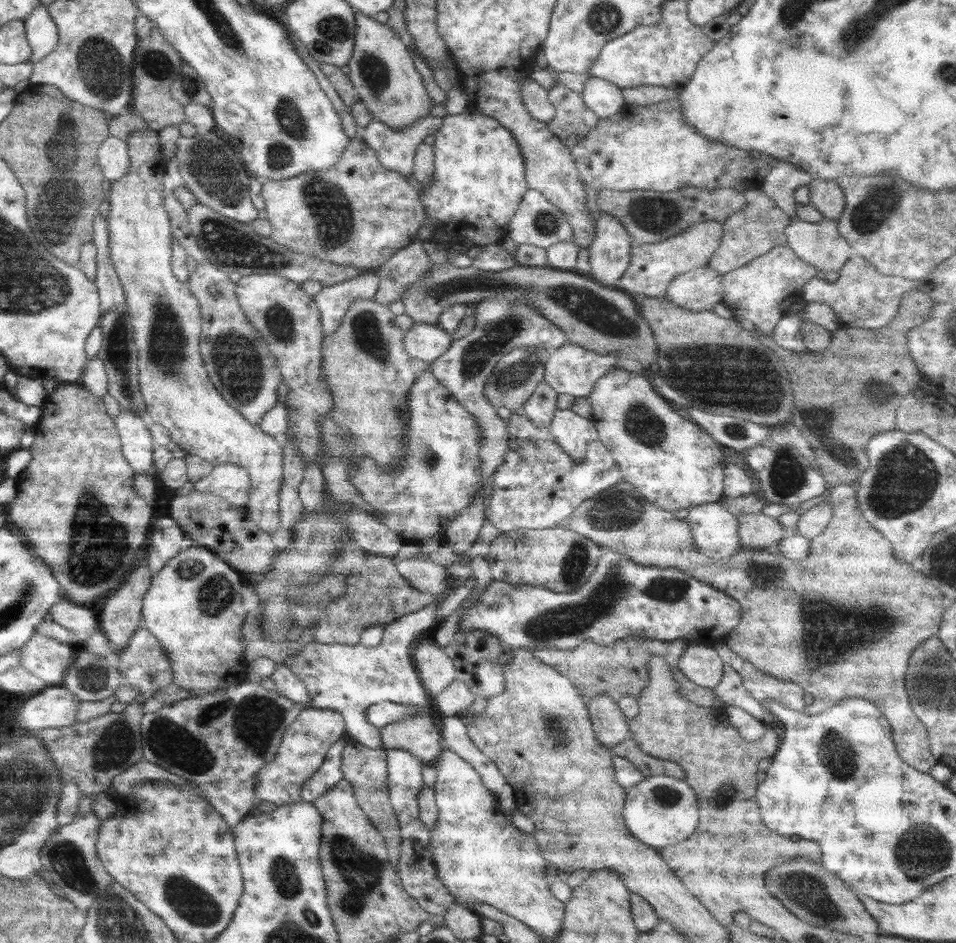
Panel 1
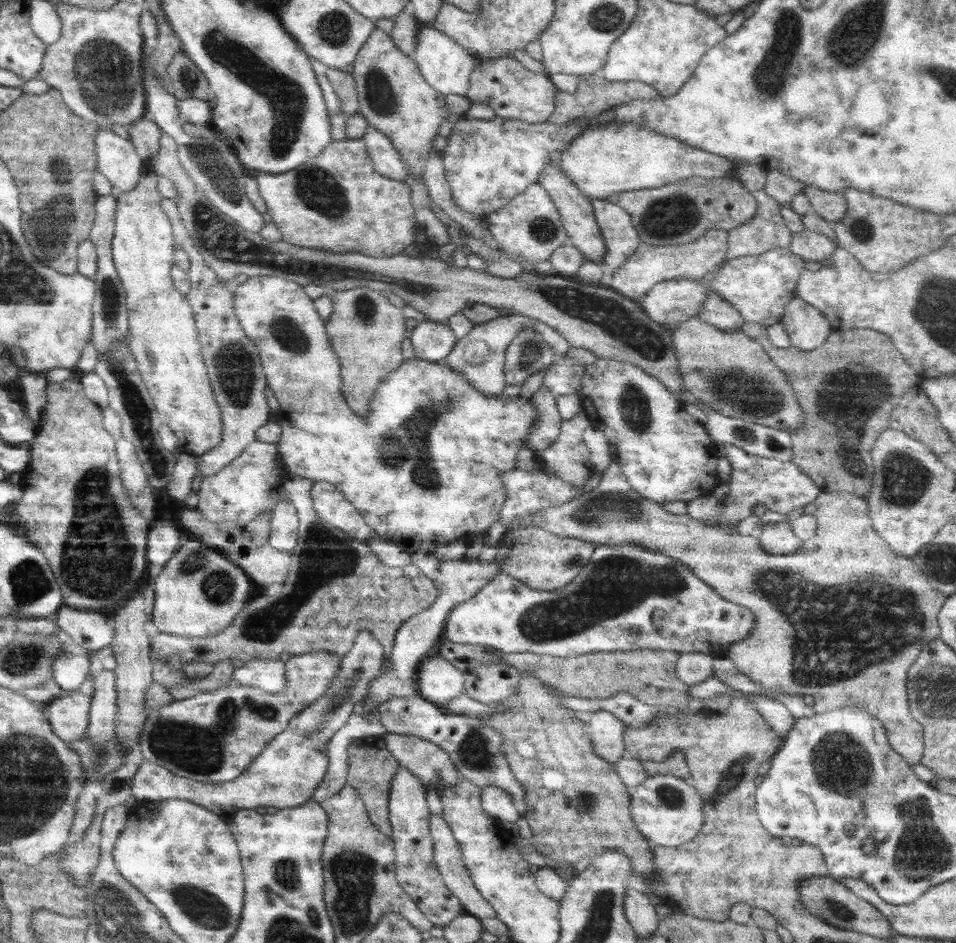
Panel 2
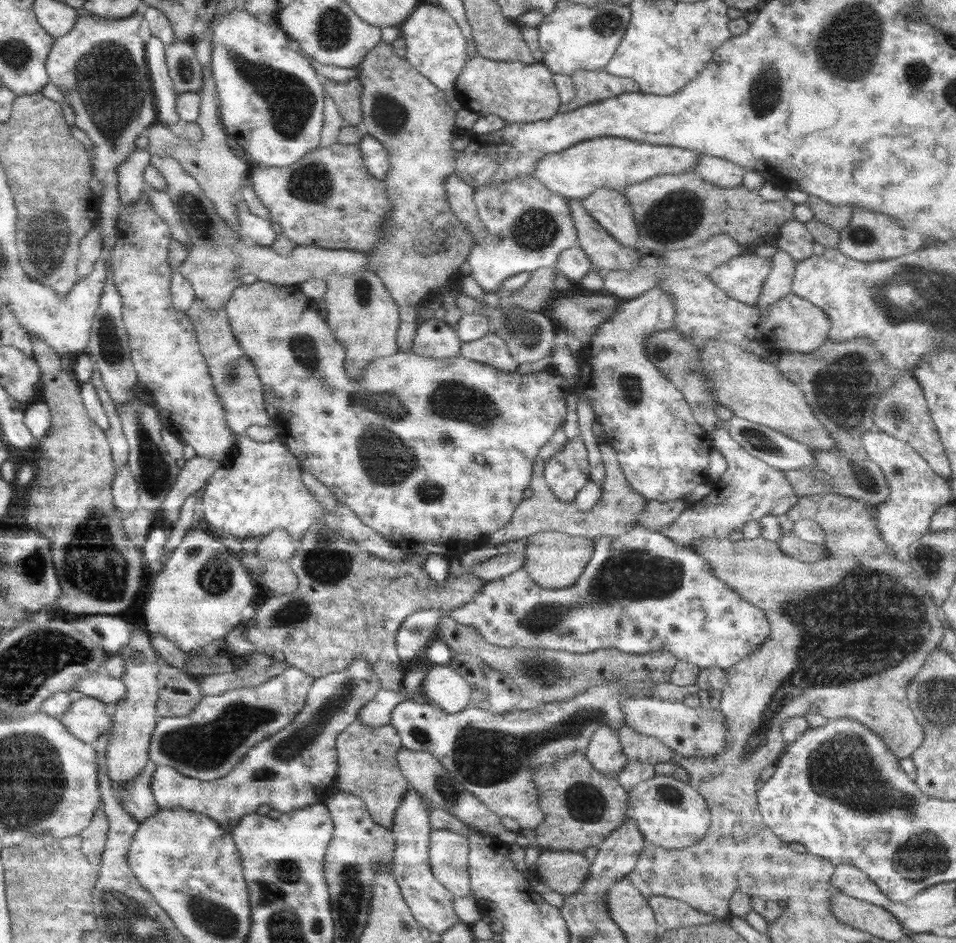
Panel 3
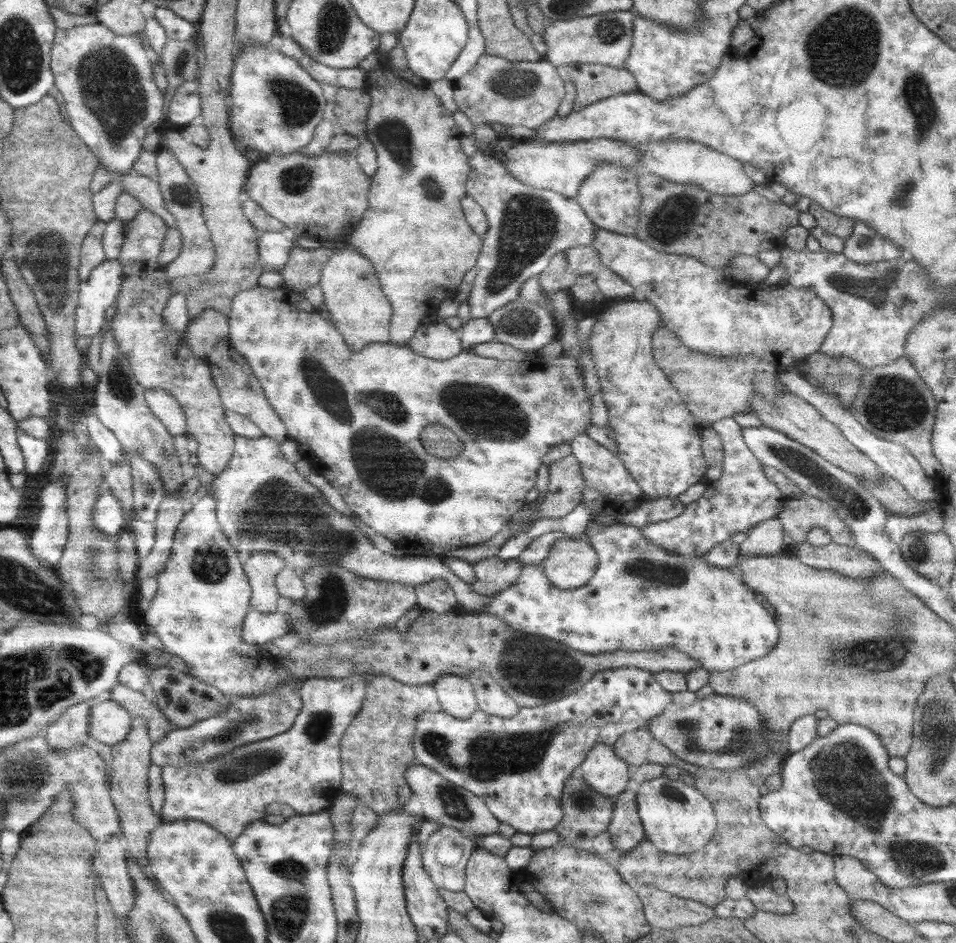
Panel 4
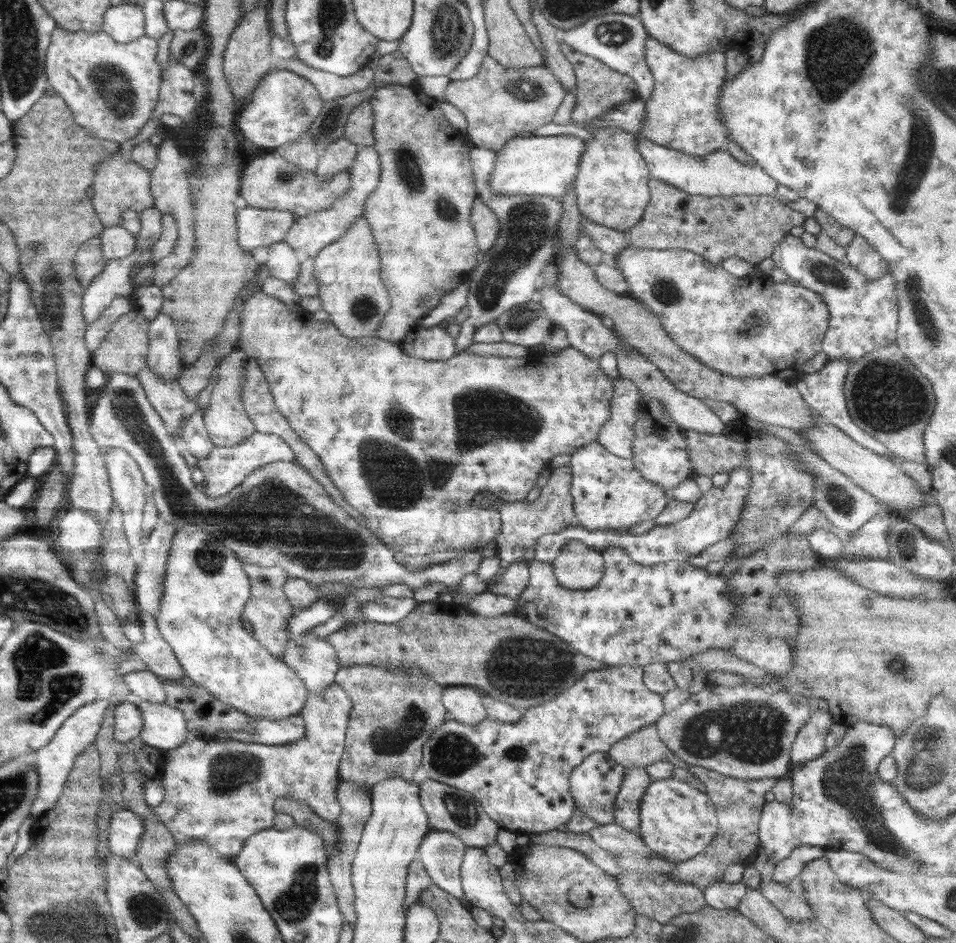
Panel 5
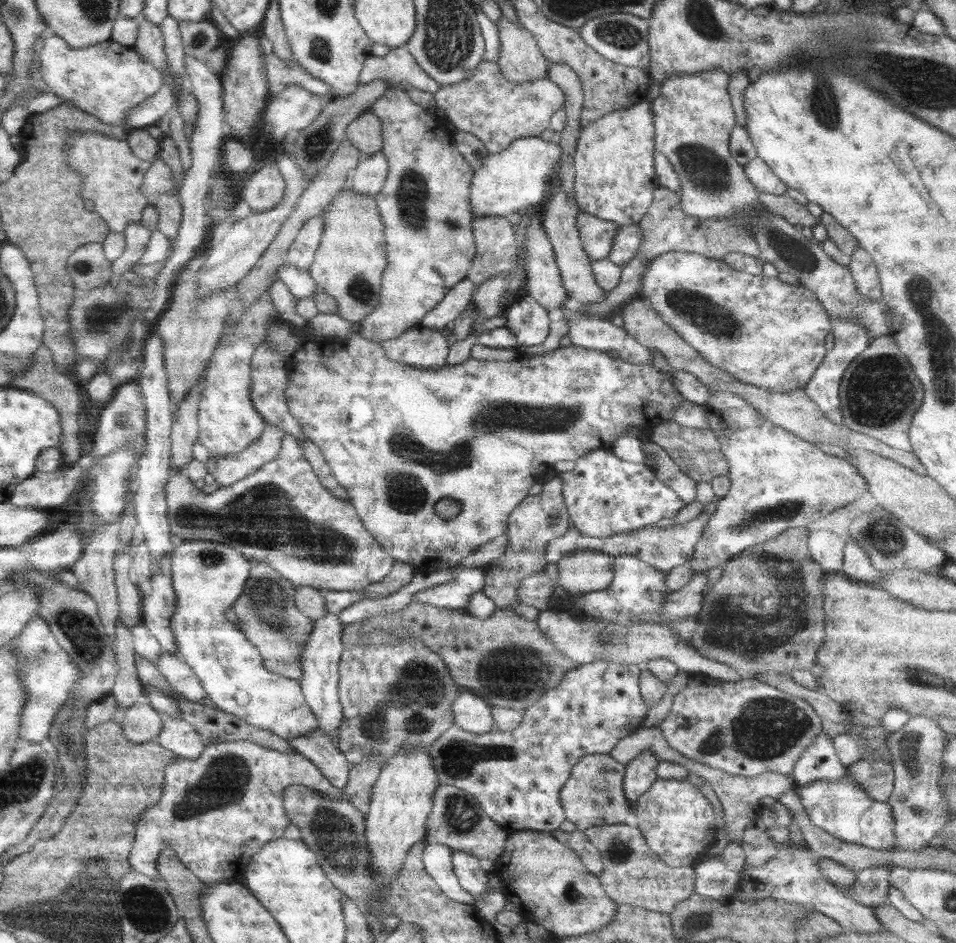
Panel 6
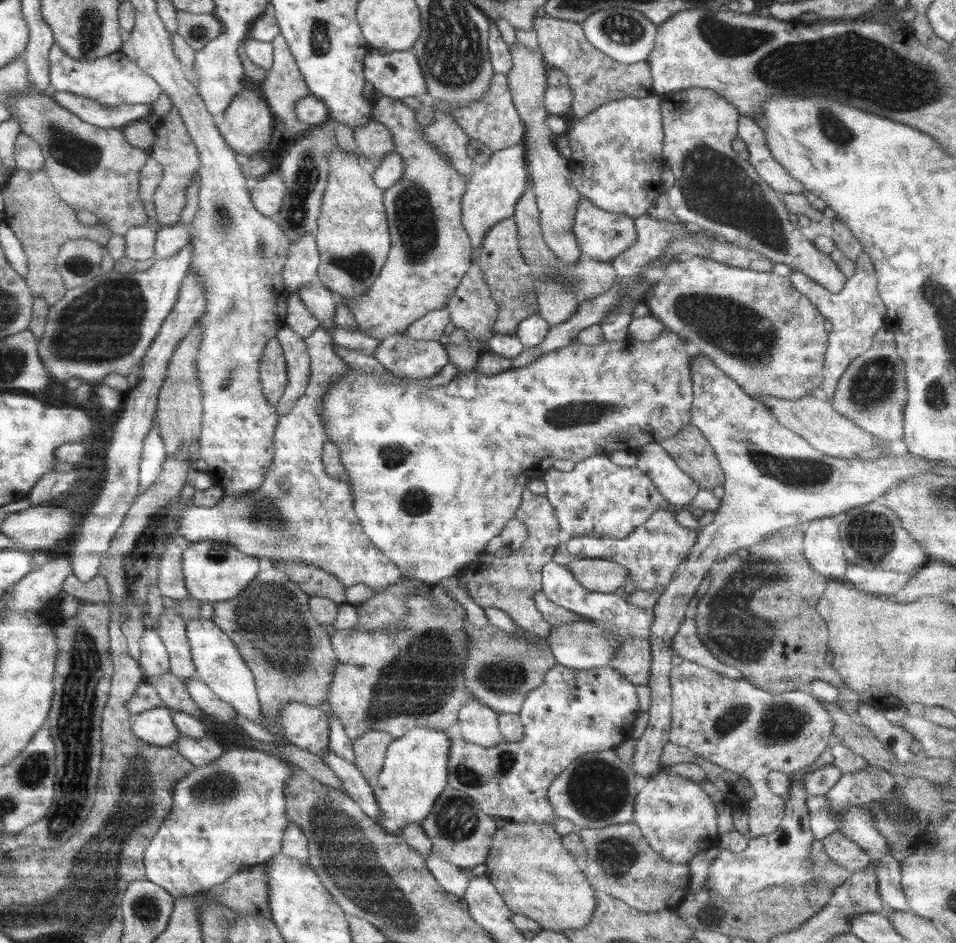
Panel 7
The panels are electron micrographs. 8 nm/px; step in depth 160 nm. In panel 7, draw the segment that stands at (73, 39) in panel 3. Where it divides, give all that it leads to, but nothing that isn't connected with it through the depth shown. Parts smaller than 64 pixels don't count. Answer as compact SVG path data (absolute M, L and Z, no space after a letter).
M54 44L49 52L49 66L49 82L53 90L85 96L104 107L124 103L152 105L162 93L160 86L121 51L98 60L74 60Z

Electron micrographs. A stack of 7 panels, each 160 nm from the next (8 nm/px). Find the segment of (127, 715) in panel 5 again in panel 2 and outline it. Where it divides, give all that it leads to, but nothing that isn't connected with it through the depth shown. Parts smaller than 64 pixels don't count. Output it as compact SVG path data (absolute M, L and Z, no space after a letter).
M70 691L68 696L54 698L43 705L47 720L56 736L73 741L87 734L91 696L78 691Z

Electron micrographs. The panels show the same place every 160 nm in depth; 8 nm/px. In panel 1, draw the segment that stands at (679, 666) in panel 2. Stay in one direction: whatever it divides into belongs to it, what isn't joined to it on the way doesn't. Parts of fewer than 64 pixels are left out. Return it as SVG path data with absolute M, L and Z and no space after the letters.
M700 643L688 644L678 664L688 680L709 689L721 683L723 667L717 650Z

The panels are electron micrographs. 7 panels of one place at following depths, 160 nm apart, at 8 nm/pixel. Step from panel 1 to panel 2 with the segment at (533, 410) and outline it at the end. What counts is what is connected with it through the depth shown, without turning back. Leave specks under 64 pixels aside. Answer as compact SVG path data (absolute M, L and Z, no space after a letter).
M540 387L532 395L531 402L537 408L537 415L526 445L530 450L540 452L559 437L562 418L557 409L557 397L546 387Z

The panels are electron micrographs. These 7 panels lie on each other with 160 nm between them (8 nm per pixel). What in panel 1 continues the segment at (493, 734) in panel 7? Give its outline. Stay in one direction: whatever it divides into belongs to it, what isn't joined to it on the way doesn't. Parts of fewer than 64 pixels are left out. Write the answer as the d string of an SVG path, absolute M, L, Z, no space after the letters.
M425 637L415 642L411 648L411 655L423 687L431 698L440 694L456 679L452 660L432 637Z

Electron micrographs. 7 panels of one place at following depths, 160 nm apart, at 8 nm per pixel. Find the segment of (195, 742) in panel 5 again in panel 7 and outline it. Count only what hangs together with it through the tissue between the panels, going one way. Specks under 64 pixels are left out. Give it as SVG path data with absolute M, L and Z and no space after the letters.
M244 745L227 748L206 766L194 767L173 784L172 809L144 849L146 880L161 886L174 898L188 897L222 884L243 867L264 863L280 853L283 834L290 823L283 790L291 774L291 766L280 757Z

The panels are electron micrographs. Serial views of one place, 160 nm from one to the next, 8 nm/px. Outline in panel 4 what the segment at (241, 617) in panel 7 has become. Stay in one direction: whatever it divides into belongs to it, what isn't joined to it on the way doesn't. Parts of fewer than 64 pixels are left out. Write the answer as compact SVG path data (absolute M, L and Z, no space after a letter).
M254 552L244 562L243 570L253 591L251 607L268 614L281 609L283 600L275 586L275 578L285 567L284 560L276 552Z

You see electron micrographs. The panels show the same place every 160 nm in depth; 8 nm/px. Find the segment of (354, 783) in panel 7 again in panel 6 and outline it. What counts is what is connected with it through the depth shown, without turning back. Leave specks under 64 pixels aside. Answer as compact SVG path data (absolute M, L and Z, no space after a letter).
M319 728L287 741L298 753L310 759L336 788L343 790L348 782L352 765L339 751L338 742L328 738Z

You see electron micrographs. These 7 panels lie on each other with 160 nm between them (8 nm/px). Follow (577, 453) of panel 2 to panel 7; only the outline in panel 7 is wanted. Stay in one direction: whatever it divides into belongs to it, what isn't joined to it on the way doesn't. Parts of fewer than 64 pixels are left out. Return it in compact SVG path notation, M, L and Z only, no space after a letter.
M526 488L521 503L516 511L515 518L524 522L528 527L528 538L518 551L512 555L502 556L500 559L488 556L483 552L471 565L466 566L458 574L457 581L462 583L472 598L474 604L485 609L494 607L504 611L518 627L526 629L530 634L547 637L553 627L544 620L542 613L536 608L534 600L538 592L543 591L541 583L542 568L553 561L553 556L560 542L560 526L554 514L554 507L544 495L534 494Z

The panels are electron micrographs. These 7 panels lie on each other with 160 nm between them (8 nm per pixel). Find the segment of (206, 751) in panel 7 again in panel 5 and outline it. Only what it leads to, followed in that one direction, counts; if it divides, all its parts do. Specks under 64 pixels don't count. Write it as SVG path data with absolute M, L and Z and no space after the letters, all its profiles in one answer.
M140 697L133 698L140 709L144 726L139 738L144 745L152 748L170 750L180 746L190 734L183 712L166 703L146 702Z

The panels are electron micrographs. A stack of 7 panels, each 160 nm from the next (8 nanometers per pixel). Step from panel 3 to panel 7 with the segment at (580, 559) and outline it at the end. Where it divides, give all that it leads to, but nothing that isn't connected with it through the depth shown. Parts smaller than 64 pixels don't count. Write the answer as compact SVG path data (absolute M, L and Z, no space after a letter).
M574 557L566 566L590 592L617 593L629 574L624 566L610 560Z

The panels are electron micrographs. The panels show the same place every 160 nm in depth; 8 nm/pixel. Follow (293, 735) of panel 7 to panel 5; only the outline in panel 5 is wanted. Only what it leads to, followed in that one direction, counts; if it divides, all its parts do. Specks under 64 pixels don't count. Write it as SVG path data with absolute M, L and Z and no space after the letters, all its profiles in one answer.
M196 524L176 530L166 564L164 594L155 616L157 627L182 665L186 680L199 684L219 701L250 718L266 717L275 721L298 715L309 693L303 679L281 659L272 656L242 625L243 610L250 599L250 581L242 566L233 551Z

